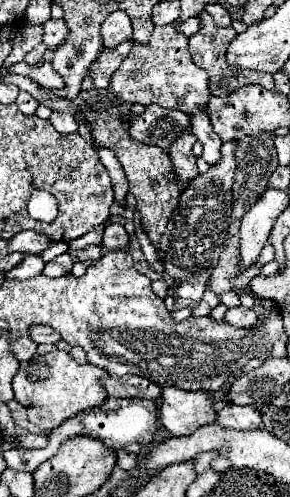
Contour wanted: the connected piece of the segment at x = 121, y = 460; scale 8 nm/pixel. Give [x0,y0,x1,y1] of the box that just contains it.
[116,451,136,471]

